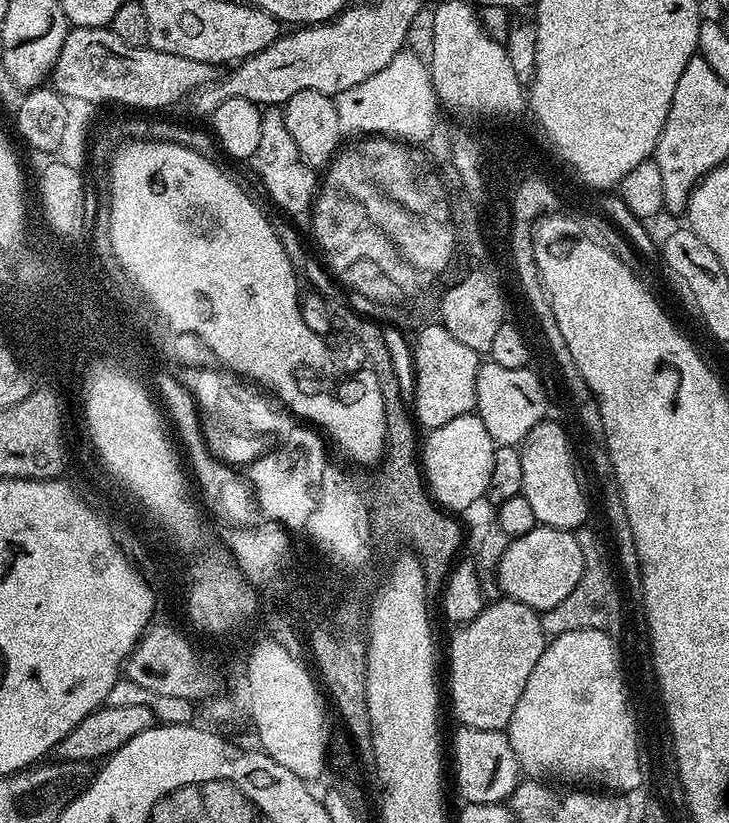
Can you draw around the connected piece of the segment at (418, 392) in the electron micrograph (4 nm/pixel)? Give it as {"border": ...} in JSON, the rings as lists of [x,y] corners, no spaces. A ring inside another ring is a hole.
{"border":[[[442,326],[429,328],[428,331],[415,333],[416,345],[412,348],[412,372],[416,375],[416,389],[412,392],[412,408],[416,411],[414,420],[424,430],[431,430],[438,426],[446,426],[459,416],[469,415],[476,406],[476,379],[482,363],[481,353],[470,350],[470,346],[462,346],[454,334],[450,334]]]}

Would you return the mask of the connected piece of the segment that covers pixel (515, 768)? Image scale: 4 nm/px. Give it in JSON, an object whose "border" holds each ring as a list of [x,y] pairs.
{"border":[[[457,727],[452,740],[452,760],[456,763],[456,788],[464,804],[504,804],[520,785],[520,763],[504,732]]]}

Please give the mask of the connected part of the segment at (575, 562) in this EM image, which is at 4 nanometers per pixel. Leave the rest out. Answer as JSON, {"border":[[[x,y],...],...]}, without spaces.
{"border":[[[538,526],[530,530],[530,534],[517,536],[509,543],[508,549],[502,554],[498,565],[500,572],[500,588],[509,600],[517,600],[526,606],[536,609],[543,614],[549,612],[562,598],[566,598],[578,586],[578,582],[584,577],[584,549],[583,543],[575,540],[571,531],[562,528],[546,528]]]}

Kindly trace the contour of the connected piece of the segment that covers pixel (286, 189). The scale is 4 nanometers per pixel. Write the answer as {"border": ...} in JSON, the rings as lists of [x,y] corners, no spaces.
{"border":[[[268,106],[262,112],[262,134],[258,137],[258,150],[250,161],[251,167],[256,167],[256,172],[260,175],[260,180],[264,183],[264,188],[268,191],[268,196],[284,212],[296,216],[299,212],[307,213],[314,197],[318,191],[318,176],[308,163],[300,156],[298,146],[294,146],[294,138],[290,135],[290,130],[286,130],[284,113],[279,107]]]}

